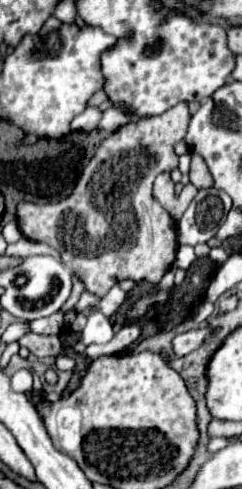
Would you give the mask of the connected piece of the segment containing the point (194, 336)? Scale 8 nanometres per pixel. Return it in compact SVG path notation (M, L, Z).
M203 326L203 328L197 328L197 330L189 330L189 332L183 332L183 334L177 334L173 338L173 350L175 350L175 356L185 356L193 350L197 350L203 340L213 332L213 328L209 326Z

